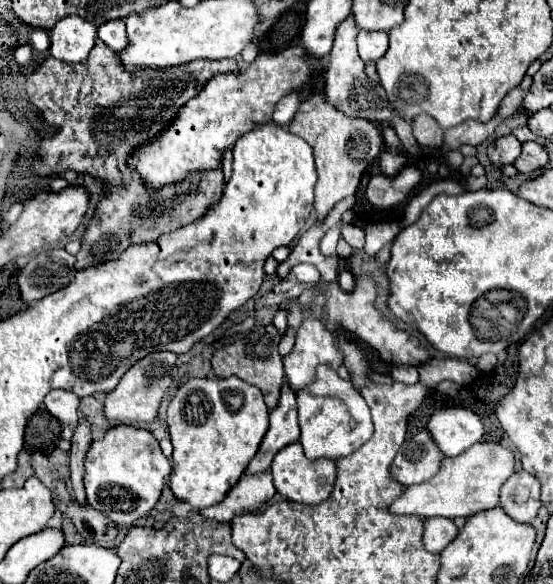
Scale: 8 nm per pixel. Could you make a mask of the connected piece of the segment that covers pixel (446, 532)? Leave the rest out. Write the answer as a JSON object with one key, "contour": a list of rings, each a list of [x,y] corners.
{"contour":[[[430,518],[426,522],[426,532],[424,532],[424,546],[426,550],[440,552],[452,542],[452,538],[458,534],[458,528],[454,526],[452,520],[442,520],[442,518]]]}

